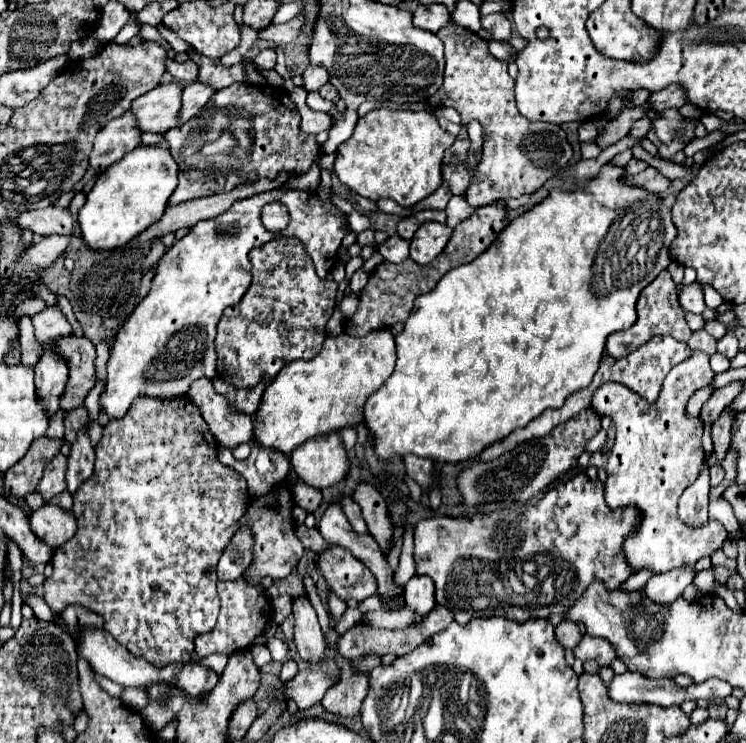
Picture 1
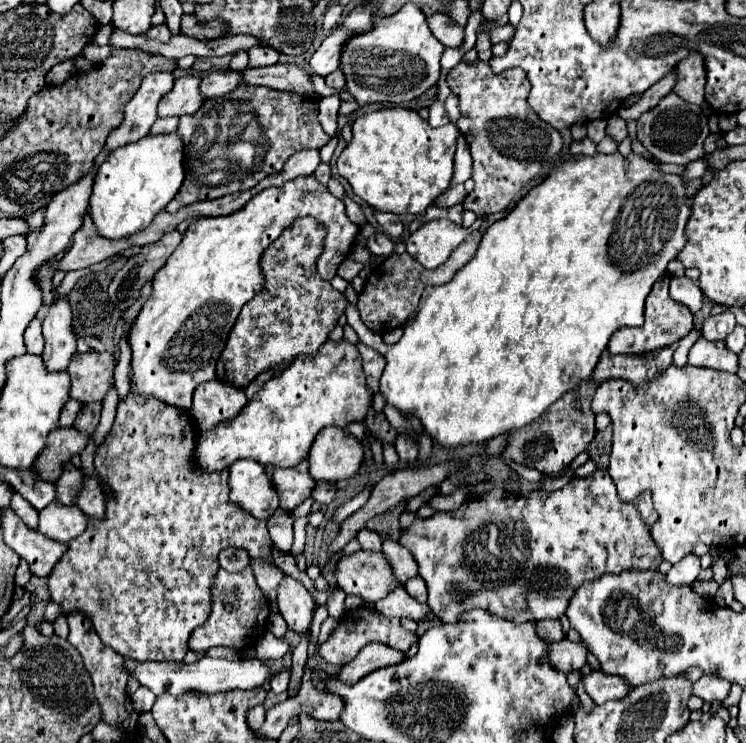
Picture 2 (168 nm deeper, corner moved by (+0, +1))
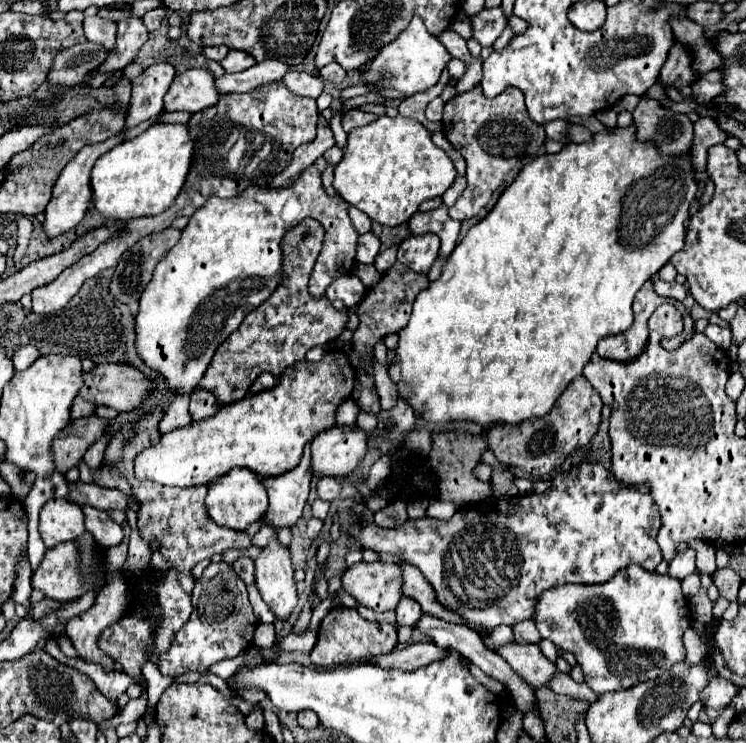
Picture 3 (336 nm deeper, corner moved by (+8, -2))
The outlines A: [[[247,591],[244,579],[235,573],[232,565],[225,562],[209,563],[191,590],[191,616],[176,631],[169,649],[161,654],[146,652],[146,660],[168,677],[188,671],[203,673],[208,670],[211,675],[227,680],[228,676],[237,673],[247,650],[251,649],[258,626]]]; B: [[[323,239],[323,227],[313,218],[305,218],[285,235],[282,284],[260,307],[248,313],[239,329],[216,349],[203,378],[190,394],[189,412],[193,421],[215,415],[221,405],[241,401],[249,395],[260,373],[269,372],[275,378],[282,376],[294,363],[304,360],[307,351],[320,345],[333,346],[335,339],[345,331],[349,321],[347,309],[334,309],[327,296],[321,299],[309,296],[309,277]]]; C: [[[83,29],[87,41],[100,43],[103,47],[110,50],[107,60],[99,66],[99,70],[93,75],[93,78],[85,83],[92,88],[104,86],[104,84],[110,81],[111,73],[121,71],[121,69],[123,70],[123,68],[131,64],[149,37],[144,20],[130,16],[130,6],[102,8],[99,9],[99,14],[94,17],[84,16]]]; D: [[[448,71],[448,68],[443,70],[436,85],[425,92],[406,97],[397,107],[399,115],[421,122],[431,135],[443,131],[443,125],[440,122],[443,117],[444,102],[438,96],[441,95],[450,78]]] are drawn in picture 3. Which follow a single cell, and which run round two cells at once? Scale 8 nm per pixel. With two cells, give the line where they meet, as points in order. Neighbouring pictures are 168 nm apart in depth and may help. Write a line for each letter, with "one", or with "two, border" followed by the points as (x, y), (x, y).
A: two, border (245, 652), (241, 652), (232, 658), (223, 658), (215, 662), (208, 670)
B: two, border (194, 390), (205, 388), (221, 404)
C: two, border (98, 15), (112, 18), (117, 23), (115, 41), (109, 49)
D: two, border (437, 97), (426, 106), (424, 116), (429, 121), (439, 122)

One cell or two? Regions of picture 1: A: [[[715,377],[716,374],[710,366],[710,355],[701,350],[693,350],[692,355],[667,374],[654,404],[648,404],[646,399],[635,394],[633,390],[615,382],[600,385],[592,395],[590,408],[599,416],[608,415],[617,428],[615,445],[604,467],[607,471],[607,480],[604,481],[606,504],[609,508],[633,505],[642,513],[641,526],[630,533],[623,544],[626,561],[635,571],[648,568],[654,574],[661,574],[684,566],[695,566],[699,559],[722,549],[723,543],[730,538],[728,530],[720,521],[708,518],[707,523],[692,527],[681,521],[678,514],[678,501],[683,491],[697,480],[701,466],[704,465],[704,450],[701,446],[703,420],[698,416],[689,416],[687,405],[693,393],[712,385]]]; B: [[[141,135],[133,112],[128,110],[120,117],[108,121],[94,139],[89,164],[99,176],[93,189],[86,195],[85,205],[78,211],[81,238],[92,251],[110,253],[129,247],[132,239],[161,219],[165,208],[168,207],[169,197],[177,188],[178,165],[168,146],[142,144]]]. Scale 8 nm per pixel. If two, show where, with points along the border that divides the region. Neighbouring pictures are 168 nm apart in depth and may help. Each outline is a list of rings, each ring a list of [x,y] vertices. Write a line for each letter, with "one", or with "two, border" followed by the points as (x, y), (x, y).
A: one
B: two, border (142, 144), (129, 150), (119, 160), (116, 160), (99, 174)

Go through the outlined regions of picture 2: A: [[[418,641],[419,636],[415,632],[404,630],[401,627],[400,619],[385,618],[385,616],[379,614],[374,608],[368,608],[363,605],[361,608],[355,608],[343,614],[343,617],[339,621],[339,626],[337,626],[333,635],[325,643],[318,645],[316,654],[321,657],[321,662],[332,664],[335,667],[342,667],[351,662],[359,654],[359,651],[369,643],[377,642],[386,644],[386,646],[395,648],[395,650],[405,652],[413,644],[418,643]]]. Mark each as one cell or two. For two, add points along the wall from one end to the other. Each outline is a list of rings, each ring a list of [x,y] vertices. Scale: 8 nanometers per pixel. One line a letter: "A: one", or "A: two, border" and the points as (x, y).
A: one

